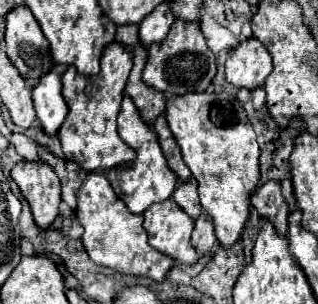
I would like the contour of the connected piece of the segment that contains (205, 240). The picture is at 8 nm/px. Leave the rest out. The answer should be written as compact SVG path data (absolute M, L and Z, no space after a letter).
M202 213L198 219L196 219L196 225L194 225L194 233L192 233L192 245L196 247L198 253L206 255L210 253L212 245L216 243L216 235L214 235L214 225L212 225L212 219Z

